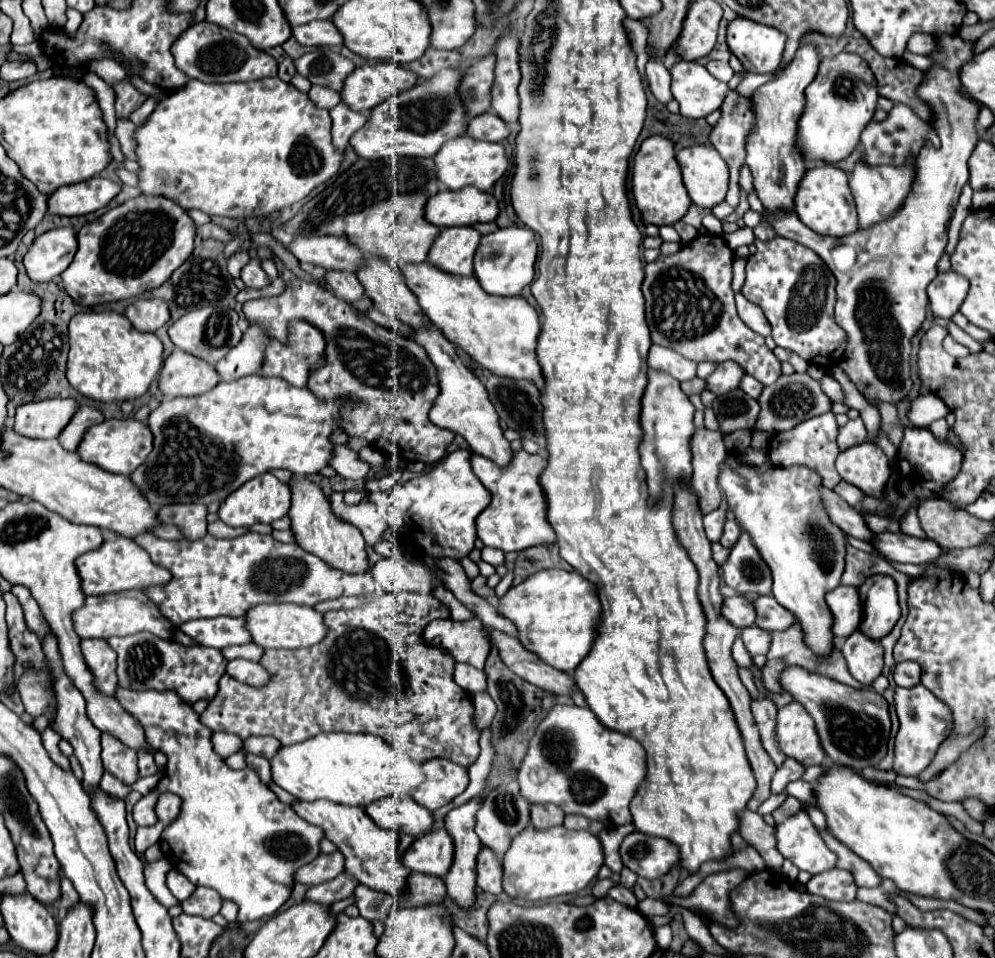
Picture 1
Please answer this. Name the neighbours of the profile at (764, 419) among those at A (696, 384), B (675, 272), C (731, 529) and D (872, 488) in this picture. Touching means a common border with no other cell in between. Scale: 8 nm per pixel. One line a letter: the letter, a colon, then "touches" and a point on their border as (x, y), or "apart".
A: apart
B: touches (773, 382)
C: apart
D: apart

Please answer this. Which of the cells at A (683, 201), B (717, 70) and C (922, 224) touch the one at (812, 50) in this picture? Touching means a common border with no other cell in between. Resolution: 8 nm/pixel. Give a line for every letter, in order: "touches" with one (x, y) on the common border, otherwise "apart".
A: apart
B: apart
C: touches (778, 209)

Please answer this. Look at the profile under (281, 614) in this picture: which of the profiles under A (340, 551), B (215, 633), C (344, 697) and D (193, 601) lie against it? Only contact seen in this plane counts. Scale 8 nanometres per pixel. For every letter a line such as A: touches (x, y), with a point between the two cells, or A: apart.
A: apart
B: touches (248, 629)
C: touches (305, 647)
D: touches (278, 602)

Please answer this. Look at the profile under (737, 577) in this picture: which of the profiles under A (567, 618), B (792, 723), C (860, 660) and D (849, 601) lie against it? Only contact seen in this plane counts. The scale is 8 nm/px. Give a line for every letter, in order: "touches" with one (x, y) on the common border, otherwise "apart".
A: apart
B: apart
C: apart
D: apart

